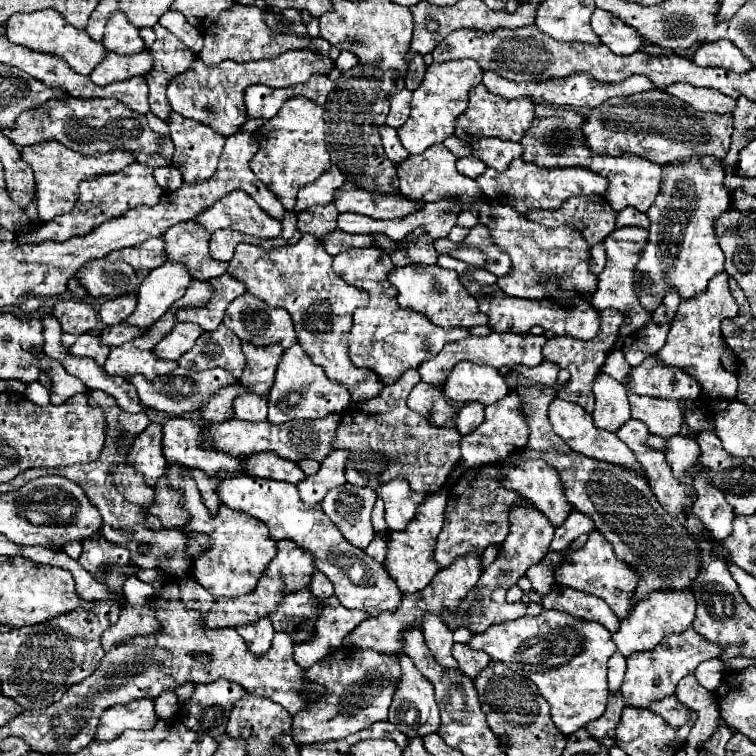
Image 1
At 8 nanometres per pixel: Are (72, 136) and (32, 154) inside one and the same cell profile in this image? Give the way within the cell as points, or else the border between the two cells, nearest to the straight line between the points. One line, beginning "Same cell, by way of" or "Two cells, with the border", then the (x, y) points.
Two cells, with the border (20, 148), (34, 145), (38, 142), (41, 143), (41, 141), (53, 140), (59, 141), (65, 147), (84, 156), (99, 156), (118, 150), (125, 151)

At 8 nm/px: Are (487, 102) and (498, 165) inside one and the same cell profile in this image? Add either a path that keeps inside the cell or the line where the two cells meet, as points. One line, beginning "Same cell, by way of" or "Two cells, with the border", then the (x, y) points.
Two cells, with the border (472, 143), (476, 140), (479, 140), (480, 138), (485, 137), (496, 137), (499, 139), (520, 142)

